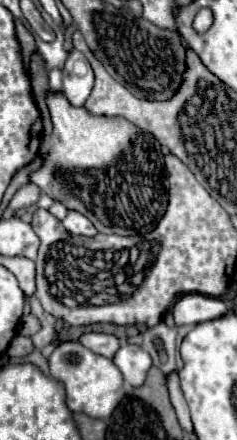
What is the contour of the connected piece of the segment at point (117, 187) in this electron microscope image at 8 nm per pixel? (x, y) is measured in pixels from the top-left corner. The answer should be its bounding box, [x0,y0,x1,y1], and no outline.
[29,91,169,235]

